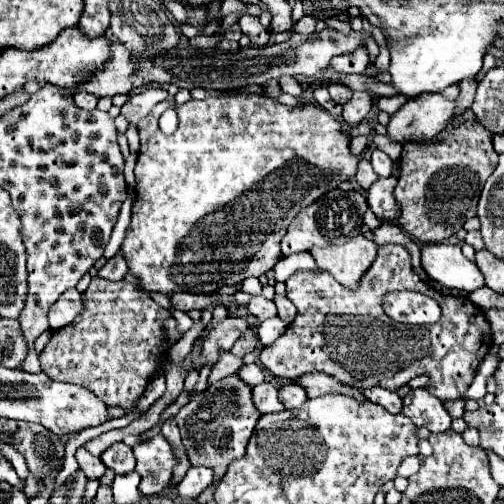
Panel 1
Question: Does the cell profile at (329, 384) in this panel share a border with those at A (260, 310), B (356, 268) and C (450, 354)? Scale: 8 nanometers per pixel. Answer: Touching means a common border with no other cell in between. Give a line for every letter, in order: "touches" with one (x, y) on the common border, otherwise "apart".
A: apart
B: apart
C: touches (330, 375)

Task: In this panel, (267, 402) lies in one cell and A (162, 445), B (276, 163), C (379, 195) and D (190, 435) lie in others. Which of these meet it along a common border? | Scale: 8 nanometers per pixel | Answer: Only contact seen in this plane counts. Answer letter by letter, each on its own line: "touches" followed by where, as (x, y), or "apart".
A: apart
B: apart
C: apart
D: touches (255, 403)

